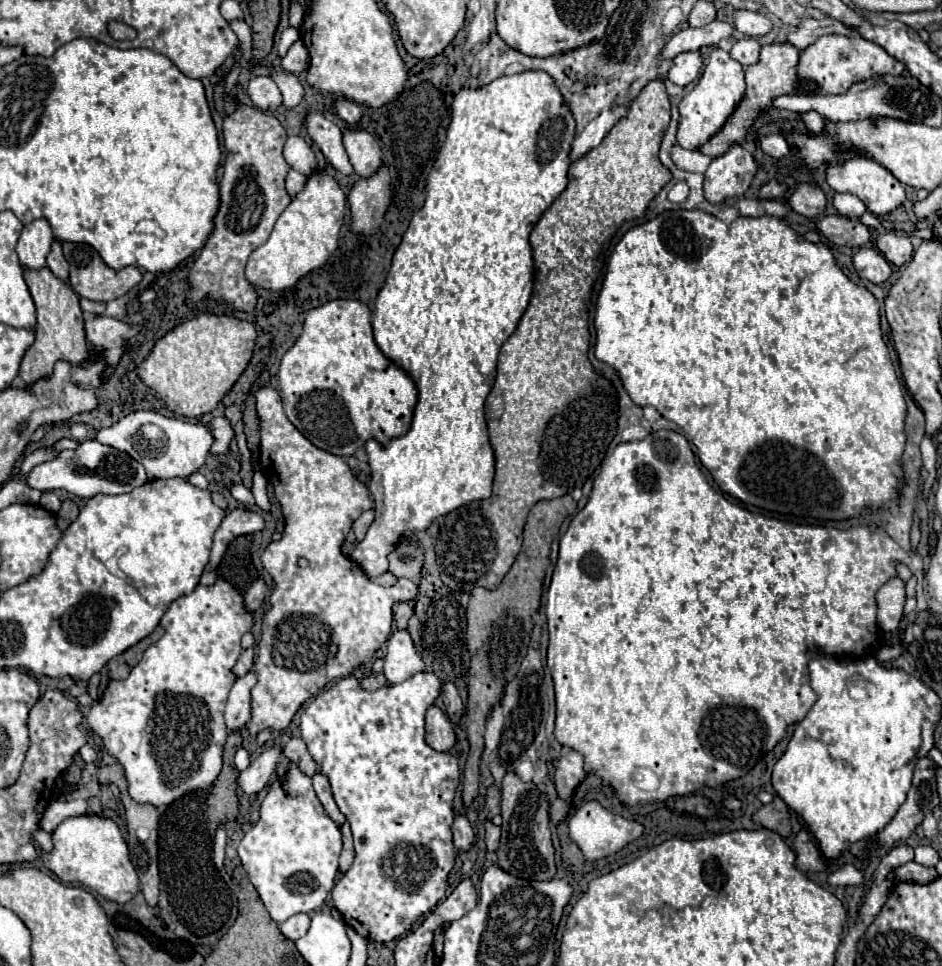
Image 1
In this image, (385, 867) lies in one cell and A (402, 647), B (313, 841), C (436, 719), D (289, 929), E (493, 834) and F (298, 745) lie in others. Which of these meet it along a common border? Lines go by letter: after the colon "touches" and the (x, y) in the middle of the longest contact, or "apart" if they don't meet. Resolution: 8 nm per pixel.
A: touches (406, 678)
B: touches (333, 886)
C: touches (424, 734)
D: apart
E: apart
F: touches (308, 751)

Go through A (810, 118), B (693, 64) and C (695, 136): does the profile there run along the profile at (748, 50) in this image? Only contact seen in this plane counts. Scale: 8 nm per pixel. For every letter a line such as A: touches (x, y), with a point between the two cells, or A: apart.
A: apart
B: apart
C: touches (736, 61)

